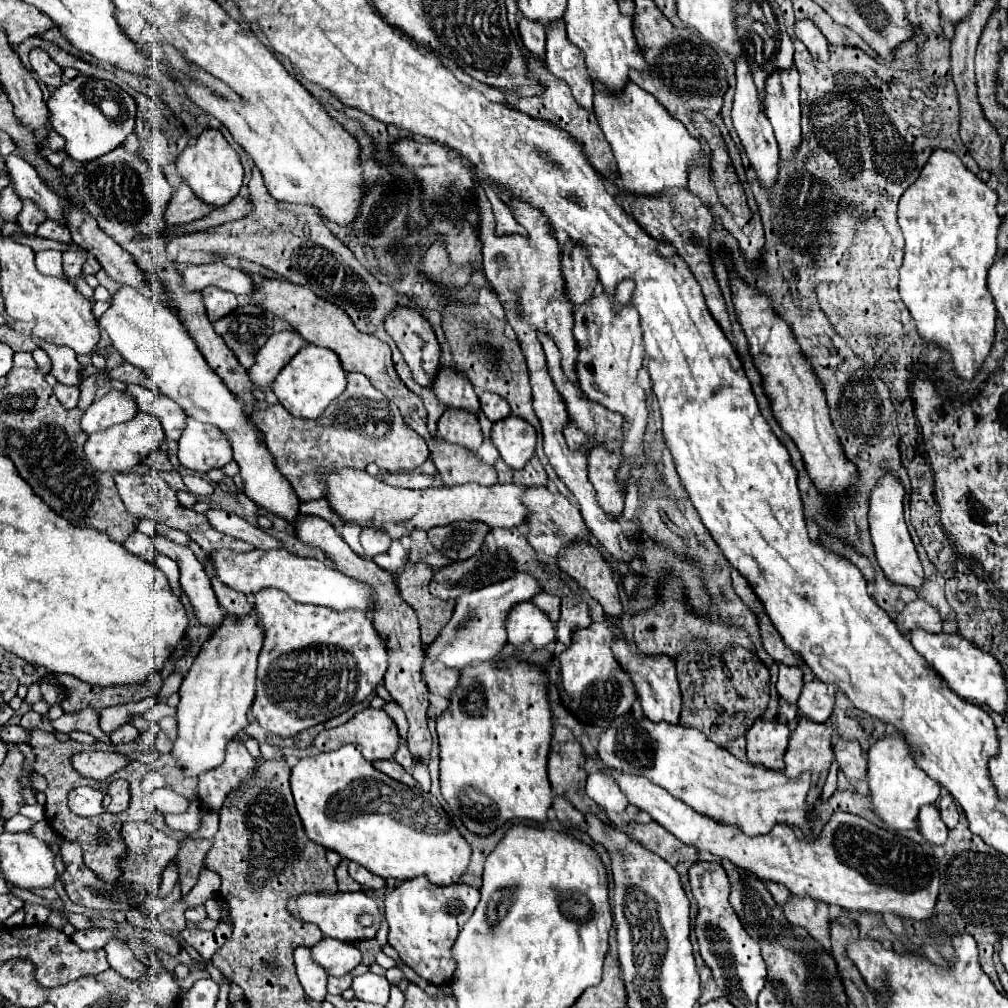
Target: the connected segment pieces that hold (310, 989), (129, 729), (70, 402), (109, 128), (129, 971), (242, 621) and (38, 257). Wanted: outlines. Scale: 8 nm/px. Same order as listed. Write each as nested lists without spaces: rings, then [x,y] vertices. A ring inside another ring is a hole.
[[[297,948],[295,950],[295,966],[297,966],[297,974],[301,980],[303,990],[307,992],[307,996],[311,1000],[325,1000],[327,994],[327,972],[323,972],[323,968],[313,962],[309,948]]]
[[[125,724],[119,730],[115,730],[111,734],[111,742],[113,744],[123,744],[123,742],[133,742],[139,736],[139,730],[133,724]]]
[[[57,384],[55,388],[55,396],[59,398],[59,402],[65,408],[75,408],[77,400],[79,400],[79,388],[77,386],[65,386],[65,384]]]
[[[79,74],[71,82],[57,88],[51,94],[47,106],[51,112],[53,130],[57,130],[65,138],[65,154],[81,164],[87,164],[123,146],[123,142],[135,128],[135,100],[121,86],[109,80],[99,80],[99,78]],[[105,100],[113,100],[117,104],[117,114],[113,118],[103,114],[101,110],[101,104]]]
[[[113,936],[103,950],[107,952],[107,960],[111,964],[113,970],[117,970],[121,976],[129,978],[129,980],[137,980],[145,976],[145,966],[133,956],[133,952],[127,946],[127,940]]]
[[[255,612],[247,614],[247,618],[225,618],[219,630],[211,630],[193,660],[193,666],[179,688],[179,736],[171,752],[187,776],[199,776],[219,766],[225,758],[227,742],[247,726],[247,712],[255,700],[255,668],[261,642],[263,626]]]
[[[45,250],[45,252],[37,252],[35,254],[35,266],[41,274],[45,276],[57,276],[57,278],[65,278],[61,276],[61,252],[59,250]]]

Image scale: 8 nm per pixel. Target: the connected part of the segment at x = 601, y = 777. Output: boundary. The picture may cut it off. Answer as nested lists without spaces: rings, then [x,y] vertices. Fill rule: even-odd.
[[[603,772],[589,774],[587,794],[605,812],[623,812],[629,806],[627,796],[623,794],[623,790],[619,790],[619,784],[611,776],[605,776]]]

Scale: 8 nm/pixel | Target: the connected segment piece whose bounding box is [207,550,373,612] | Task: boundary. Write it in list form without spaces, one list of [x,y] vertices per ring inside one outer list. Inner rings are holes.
[[[213,550],[209,556],[213,564],[215,578],[225,586],[231,586],[243,594],[255,594],[263,588],[277,588],[289,594],[295,602],[331,606],[335,610],[357,608],[361,612],[373,610],[373,590],[365,584],[355,582],[339,570],[327,568],[323,562],[313,558],[301,558],[289,554],[287,550],[251,550],[251,552],[233,552],[233,550]]]

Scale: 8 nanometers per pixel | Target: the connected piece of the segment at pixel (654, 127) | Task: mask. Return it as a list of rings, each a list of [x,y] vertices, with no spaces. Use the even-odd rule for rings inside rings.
[[[631,80],[627,82],[627,86],[623,86],[623,94],[607,94],[603,90],[603,86],[593,86],[593,88],[595,88],[593,114],[601,126],[607,142],[613,148],[613,156],[617,160],[617,170],[621,174],[621,188],[627,190],[629,194],[637,194],[637,196],[657,196],[667,188],[687,186],[687,166],[701,152],[699,142],[695,138],[691,138],[687,128],[679,120],[669,116],[669,112],[649,92],[645,92]]]

